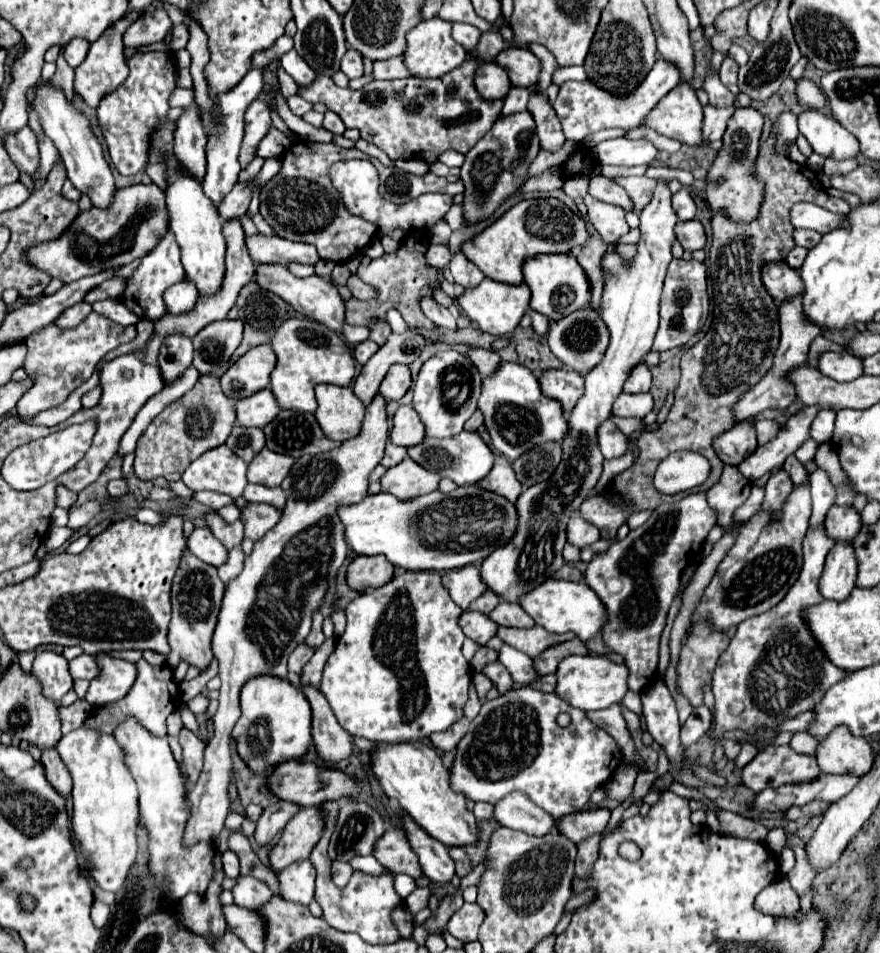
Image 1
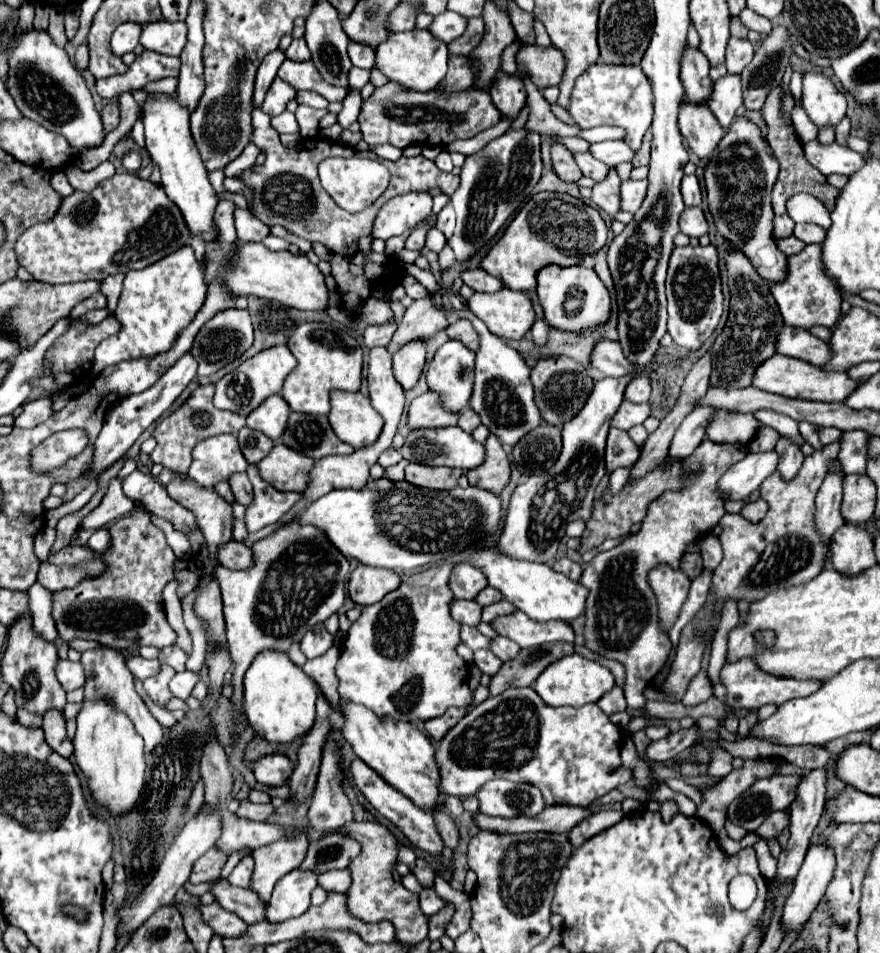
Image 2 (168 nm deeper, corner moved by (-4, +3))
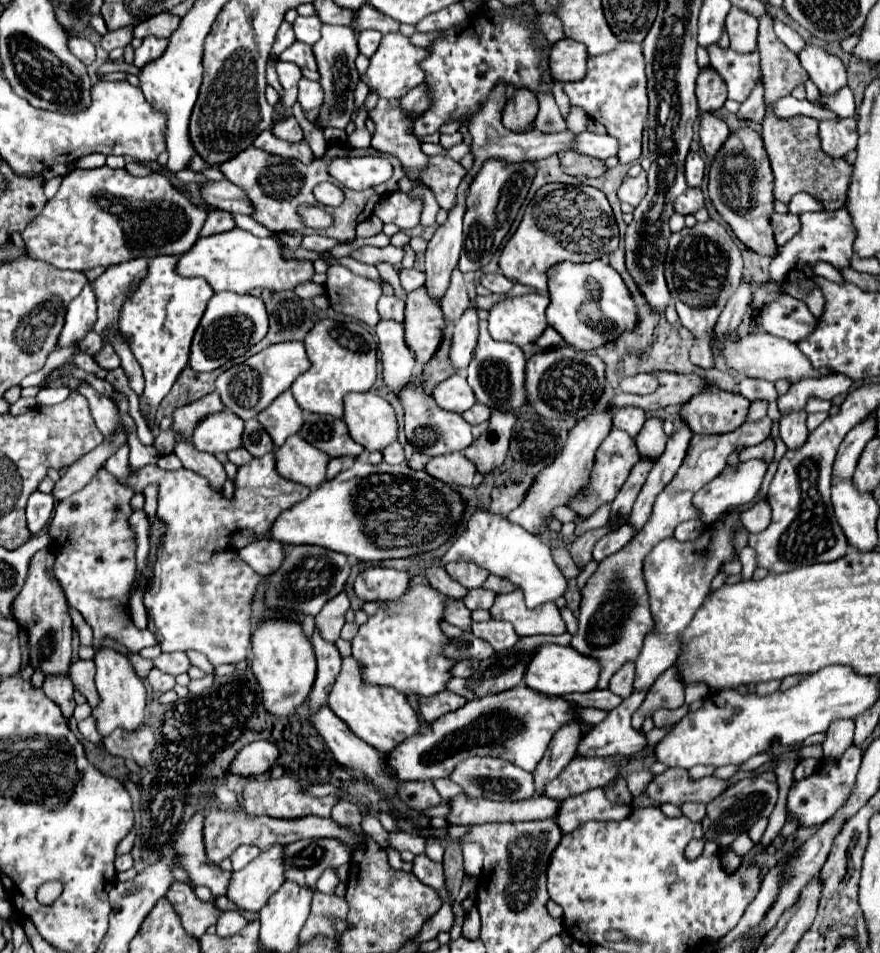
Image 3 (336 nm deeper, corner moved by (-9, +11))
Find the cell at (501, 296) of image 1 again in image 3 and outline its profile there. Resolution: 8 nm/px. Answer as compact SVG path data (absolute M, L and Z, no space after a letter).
M529 293L505 297L489 309L489 333L497 341L511 341L519 347L533 343L547 327L545 309L549 297Z

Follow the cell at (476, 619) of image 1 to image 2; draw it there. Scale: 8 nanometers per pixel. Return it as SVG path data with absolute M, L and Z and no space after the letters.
M452 599L450 603L450 613L458 623L466 623L476 627L480 623L480 605L476 601L466 601L466 599Z

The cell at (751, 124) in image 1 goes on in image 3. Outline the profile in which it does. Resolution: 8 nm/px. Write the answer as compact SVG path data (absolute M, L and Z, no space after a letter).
M751 129L731 131L725 145L719 149L717 157L709 169L709 197L713 207L733 229L735 237L751 251L763 257L777 255L777 243L771 229L771 215L775 213L773 197L773 173L769 169L769 157L765 153L765 143L761 135Z

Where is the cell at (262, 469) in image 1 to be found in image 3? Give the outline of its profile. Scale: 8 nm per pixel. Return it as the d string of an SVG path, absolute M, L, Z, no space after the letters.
M299 435L287 437L285 445L275 449L277 473L289 481L297 481L307 487L317 487L325 481L327 453L321 453Z

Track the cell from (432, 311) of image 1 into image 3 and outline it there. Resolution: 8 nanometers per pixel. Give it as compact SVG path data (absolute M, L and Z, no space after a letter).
M403 269L399 273L399 277L401 277L401 285L407 293L411 293L413 289L419 289L423 285L423 273L417 269Z

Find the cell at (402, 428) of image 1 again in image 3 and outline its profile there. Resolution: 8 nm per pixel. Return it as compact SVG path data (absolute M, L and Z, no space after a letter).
M465 373L461 375L453 375L449 379L445 379L443 383L439 383L431 397L437 401L437 405L445 411L455 411L455 413L463 413L467 409L471 409L471 405L475 403L475 395L471 391L471 387L467 385Z

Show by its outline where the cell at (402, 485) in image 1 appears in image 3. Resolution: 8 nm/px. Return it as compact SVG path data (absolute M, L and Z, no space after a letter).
M449 453L449 455L433 457L425 465L425 471L431 477L437 477L447 485L457 485L459 487L459 485L471 485L477 469L463 453Z

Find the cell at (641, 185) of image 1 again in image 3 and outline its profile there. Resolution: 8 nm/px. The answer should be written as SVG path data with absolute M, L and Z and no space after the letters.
M641 171L637 177L625 177L619 187L619 199L637 207L647 193L647 173Z

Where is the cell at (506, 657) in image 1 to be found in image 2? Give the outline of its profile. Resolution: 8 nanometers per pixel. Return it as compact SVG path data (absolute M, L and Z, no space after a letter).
M498 635L498 637L494 637L494 639L492 639L492 643L490 643L490 651L492 651L498 659L508 661L508 659L516 657L516 653L520 651L520 647L518 647L516 643L512 643L508 637Z

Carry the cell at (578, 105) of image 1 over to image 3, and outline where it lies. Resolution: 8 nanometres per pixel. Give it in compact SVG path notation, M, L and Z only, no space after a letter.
M619 43L611 53L589 57L587 73L581 81L565 83L565 93L571 99L571 105L579 105L585 113L605 125L607 133L619 139L619 163L635 163L641 155L641 137L647 121L647 77L641 45L637 43Z

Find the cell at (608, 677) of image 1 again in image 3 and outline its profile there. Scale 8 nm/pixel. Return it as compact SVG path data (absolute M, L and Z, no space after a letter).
M541 645L537 653L533 655L527 673L525 683L527 687L547 693L547 695L567 695L567 693L589 693L597 689L597 681L601 675L601 663L595 657L585 657L583 653L577 653L573 647L563 645Z

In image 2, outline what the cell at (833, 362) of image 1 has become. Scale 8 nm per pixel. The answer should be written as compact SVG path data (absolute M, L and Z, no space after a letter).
M782 325L782 329L776 335L776 353L796 357L802 361L808 361L812 365L824 365L830 357L830 349L826 341L814 337L808 329Z

